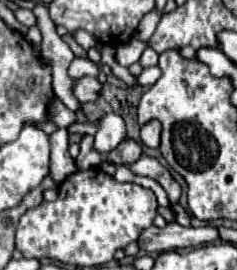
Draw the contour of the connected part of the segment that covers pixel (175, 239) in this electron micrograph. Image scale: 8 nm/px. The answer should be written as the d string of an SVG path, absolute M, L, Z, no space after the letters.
M177 222L167 224L165 228L149 226L141 238L139 246L147 252L165 252L165 250L183 250L183 248L195 248L201 244L217 242L219 230L215 226L201 226L201 228L185 228Z

